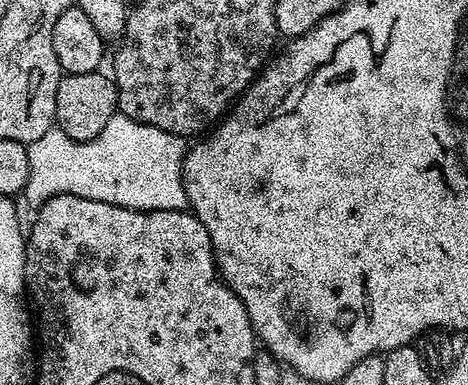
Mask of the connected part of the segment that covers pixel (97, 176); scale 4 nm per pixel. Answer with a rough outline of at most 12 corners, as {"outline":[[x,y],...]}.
{"outline":[[117,115],[28,145],[22,197],[188,209],[186,145]]}

